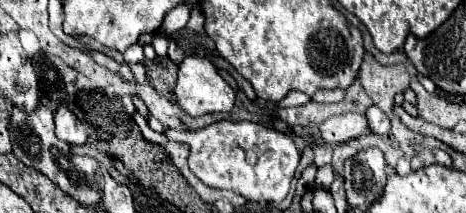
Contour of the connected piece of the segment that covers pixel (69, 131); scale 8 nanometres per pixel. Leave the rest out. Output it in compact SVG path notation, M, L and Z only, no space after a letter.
M58 107L54 113L54 123L56 123L56 137L60 141L66 141L70 145L84 145L86 143L88 131L70 109Z

